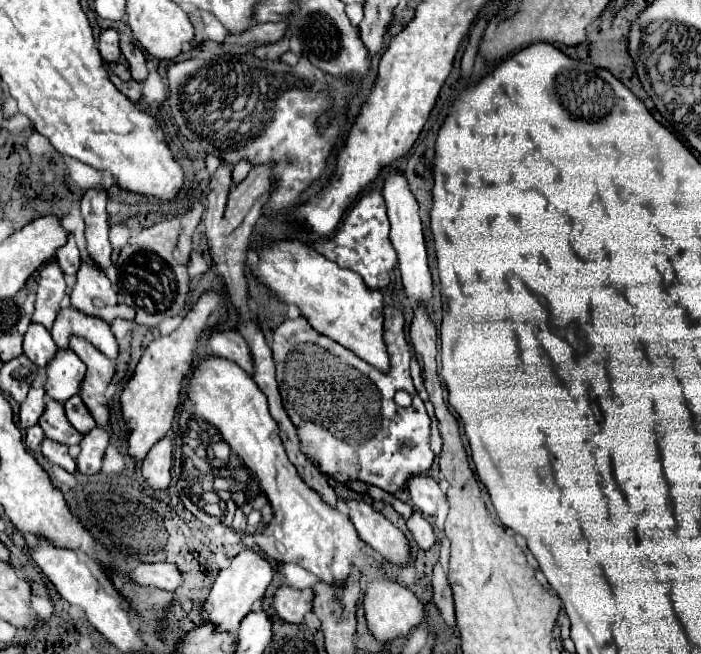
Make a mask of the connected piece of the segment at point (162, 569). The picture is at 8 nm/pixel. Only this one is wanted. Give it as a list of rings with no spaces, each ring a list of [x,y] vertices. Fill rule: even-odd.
[[[139,564],[129,572],[129,580],[137,586],[153,586],[161,590],[175,590],[181,584],[177,566],[173,564]]]

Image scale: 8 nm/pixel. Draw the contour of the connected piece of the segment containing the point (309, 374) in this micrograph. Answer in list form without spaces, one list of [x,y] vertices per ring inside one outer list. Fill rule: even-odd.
[[[395,306],[383,308],[385,316],[385,346],[389,354],[391,368],[389,372],[381,372],[375,366],[361,360],[355,352],[343,348],[335,340],[315,332],[303,316],[291,320],[287,318],[273,334],[273,360],[277,368],[279,392],[283,396],[285,410],[291,422],[297,426],[297,438],[303,454],[315,462],[321,474],[335,478],[337,482],[361,480],[365,484],[373,484],[393,494],[405,486],[407,476],[427,472],[433,464],[433,452],[429,448],[429,416],[425,412],[423,400],[417,396],[415,386],[409,374],[411,362],[411,346],[405,334],[405,316]],[[397,390],[405,390],[413,396],[413,404],[409,408],[401,408],[395,404],[393,396]]]

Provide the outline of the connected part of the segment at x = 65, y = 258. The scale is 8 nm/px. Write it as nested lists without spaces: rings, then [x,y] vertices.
[[[69,234],[67,244],[63,248],[59,248],[59,252],[55,254],[55,260],[65,274],[77,274],[79,264],[81,264],[81,254],[79,254],[79,248],[75,244],[73,234]]]

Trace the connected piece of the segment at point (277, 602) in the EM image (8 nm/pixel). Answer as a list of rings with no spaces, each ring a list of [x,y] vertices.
[[[281,586],[273,596],[273,608],[281,620],[299,624],[303,622],[303,616],[313,608],[313,590],[295,590]]]

